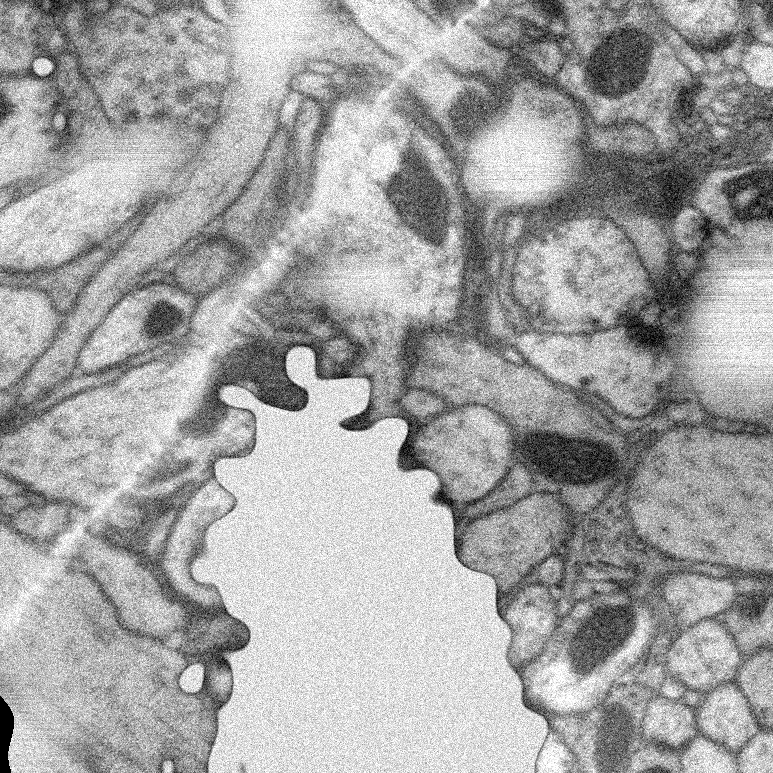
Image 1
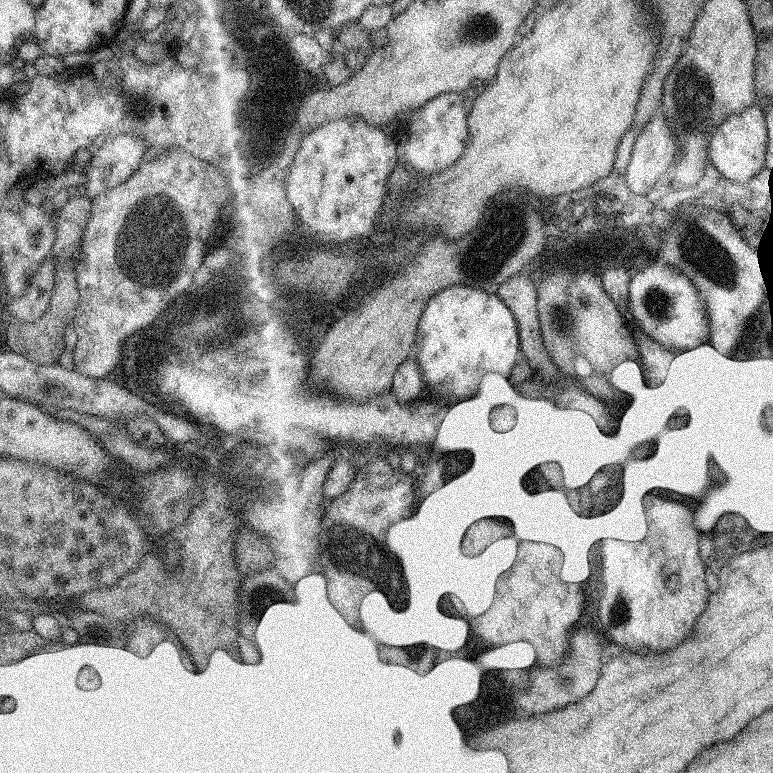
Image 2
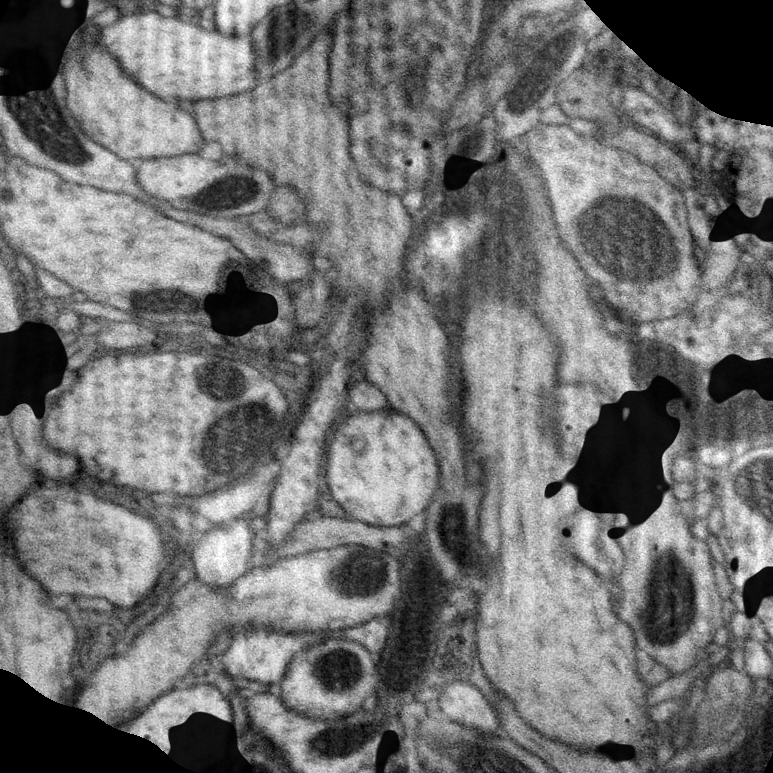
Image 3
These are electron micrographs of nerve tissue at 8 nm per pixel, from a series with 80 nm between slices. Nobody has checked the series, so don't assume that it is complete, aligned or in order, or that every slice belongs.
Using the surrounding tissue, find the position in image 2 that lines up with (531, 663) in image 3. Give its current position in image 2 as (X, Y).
(576, 131)

